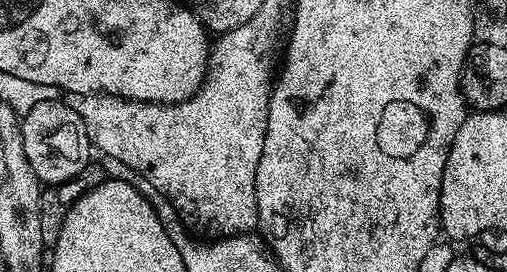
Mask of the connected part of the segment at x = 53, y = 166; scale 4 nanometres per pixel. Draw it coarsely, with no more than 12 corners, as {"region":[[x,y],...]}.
{"region":[[63,100],[23,114],[26,158],[45,186],[89,165],[94,148]]}

